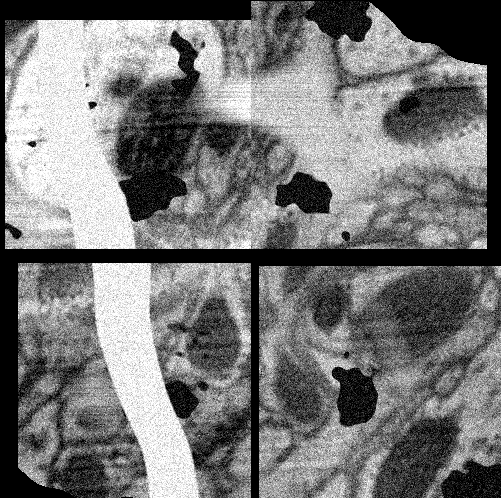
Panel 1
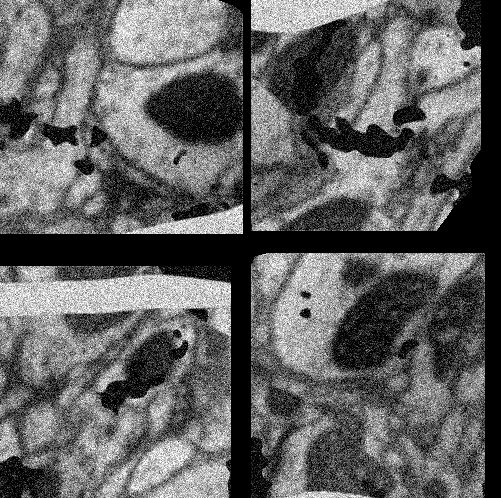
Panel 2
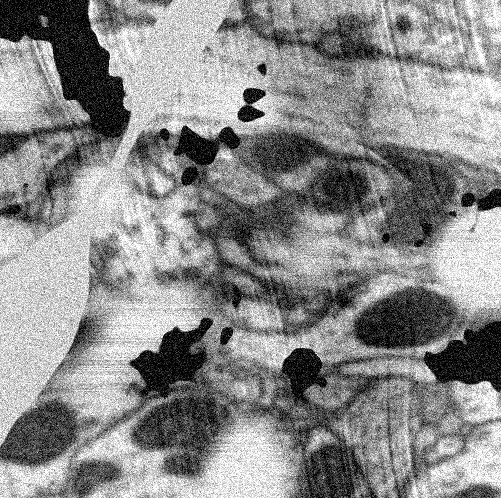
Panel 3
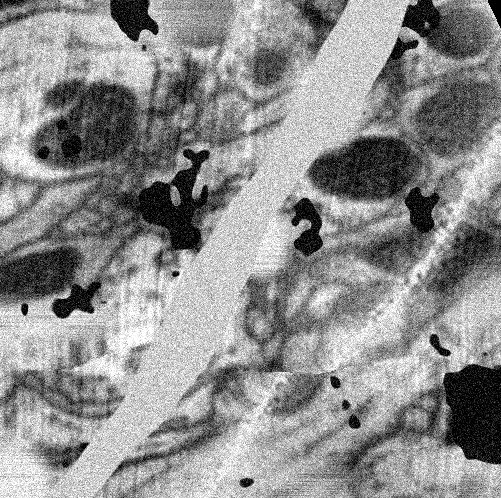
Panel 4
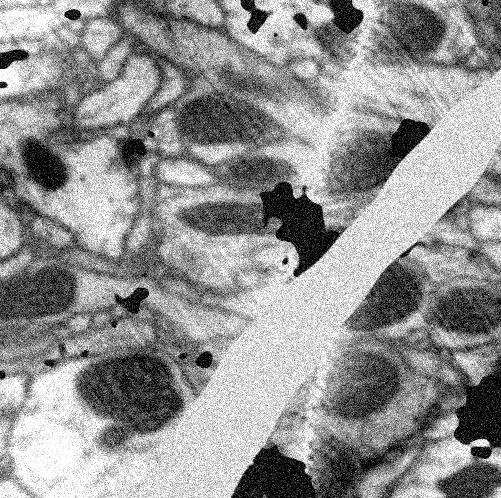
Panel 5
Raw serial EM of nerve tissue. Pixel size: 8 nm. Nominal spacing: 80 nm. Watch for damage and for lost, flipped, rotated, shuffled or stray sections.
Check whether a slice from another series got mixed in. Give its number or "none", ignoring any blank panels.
none

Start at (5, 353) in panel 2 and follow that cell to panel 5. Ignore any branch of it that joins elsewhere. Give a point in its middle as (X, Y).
(374, 485)

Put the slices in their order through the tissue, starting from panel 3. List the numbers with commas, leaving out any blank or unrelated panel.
3, 4, 5, 1, 2

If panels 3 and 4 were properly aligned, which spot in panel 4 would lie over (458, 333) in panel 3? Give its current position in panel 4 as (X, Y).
(409, 137)

